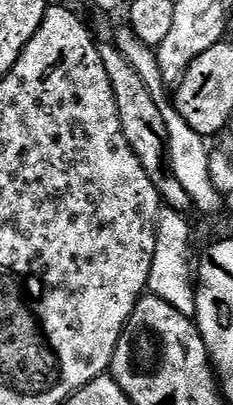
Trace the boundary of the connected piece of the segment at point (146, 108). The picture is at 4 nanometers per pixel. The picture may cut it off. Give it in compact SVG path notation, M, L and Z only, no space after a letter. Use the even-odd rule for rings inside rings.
M101 42L99 48L102 65L106 65L106 77L110 77L110 85L114 89L114 101L118 105L122 133L126 137L130 149L134 149L138 161L142 161L142 169L146 169L146 177L150 177L150 181L154 181L154 189L158 189L163 206L181 213L187 212L186 209L190 207L188 194L182 189L178 177L174 175L172 162L168 160L168 134L163 110L154 101L154 97L150 97L150 89L146 89L146 85L142 85L142 77L138 77L138 73L130 65L130 61L126 61L126 57L122 57L115 42Z

